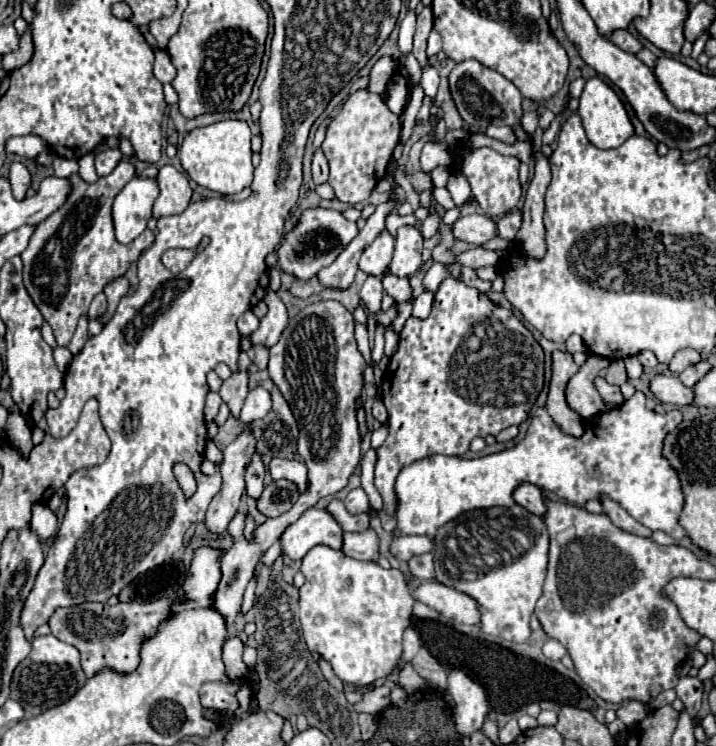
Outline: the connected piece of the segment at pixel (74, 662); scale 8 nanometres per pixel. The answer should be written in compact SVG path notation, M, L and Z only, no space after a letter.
M36 636L32 640L32 652L22 660L12 676L12 694L10 698L16 700L28 716L36 716L56 704L62 704L76 692L76 684L84 684L86 674L80 666L80 652L66 644L60 642L56 636Z

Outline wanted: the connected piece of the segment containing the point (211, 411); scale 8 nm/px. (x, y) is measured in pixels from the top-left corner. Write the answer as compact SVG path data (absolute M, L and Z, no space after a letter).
M209 392L206 398L206 403L204 407L204 418L206 422L212 421L220 408L220 402L222 398L218 392Z

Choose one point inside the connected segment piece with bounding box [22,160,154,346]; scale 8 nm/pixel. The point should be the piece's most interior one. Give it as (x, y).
(74, 254)

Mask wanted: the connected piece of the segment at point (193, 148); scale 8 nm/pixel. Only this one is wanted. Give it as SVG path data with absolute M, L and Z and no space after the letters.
M224 120L204 128L196 128L184 138L180 146L182 168L196 184L220 196L238 194L252 184L254 166L252 166L251 138L251 130L242 120Z

